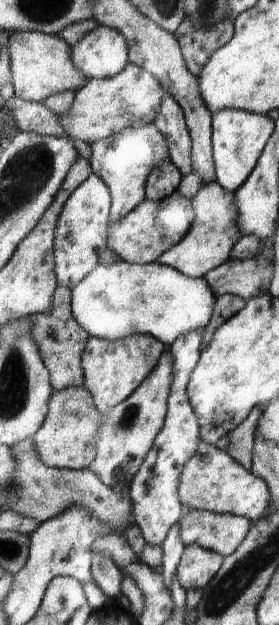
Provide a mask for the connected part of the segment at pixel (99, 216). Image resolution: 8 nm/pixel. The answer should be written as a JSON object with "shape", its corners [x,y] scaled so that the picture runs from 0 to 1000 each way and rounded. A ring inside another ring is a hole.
{"shape":[[[333,277],[237,320],[194,371],[190,440],[204,458],[258,462],[351,427],[355,408],[384,397],[398,328],[394,302]]]}

